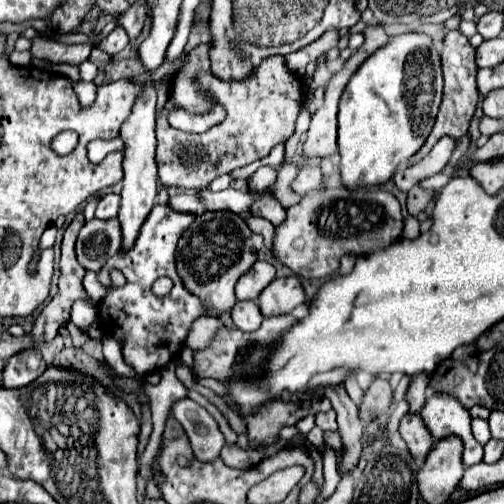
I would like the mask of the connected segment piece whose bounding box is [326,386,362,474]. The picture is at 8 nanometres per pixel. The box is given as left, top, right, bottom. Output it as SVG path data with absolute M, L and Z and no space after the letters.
M344 386L326 388L326 396L332 400L332 406L338 414L338 426L340 426L340 436L342 436L342 446L344 446L340 474L344 474L358 464L358 458L362 452L362 444L360 444L362 422L358 418L358 408L346 394Z

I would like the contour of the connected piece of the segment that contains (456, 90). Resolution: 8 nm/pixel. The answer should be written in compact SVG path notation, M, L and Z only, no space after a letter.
M458 30L448 32L448 36L444 40L444 50L442 50L442 72L444 72L444 96L442 96L442 104L440 104L438 116L436 116L436 124L434 124L426 144L410 158L410 164L422 160L430 152L430 148L442 136L460 139L468 132L470 120L472 120L476 104L478 104L478 90L476 90L476 70L478 68L474 64L474 54L476 54L476 50L470 46L468 38L462 32L458 32Z

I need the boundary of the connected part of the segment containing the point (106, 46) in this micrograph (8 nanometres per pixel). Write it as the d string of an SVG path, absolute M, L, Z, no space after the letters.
M118 26L116 30L112 30L112 32L100 42L100 48L102 48L104 52L108 52L110 56L116 56L128 42L130 42L130 40L128 40L126 32Z

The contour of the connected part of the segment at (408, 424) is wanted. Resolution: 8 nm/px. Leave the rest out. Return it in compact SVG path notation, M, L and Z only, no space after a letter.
M404 414L400 420L400 434L414 458L426 458L426 454L432 450L432 436L420 414Z

